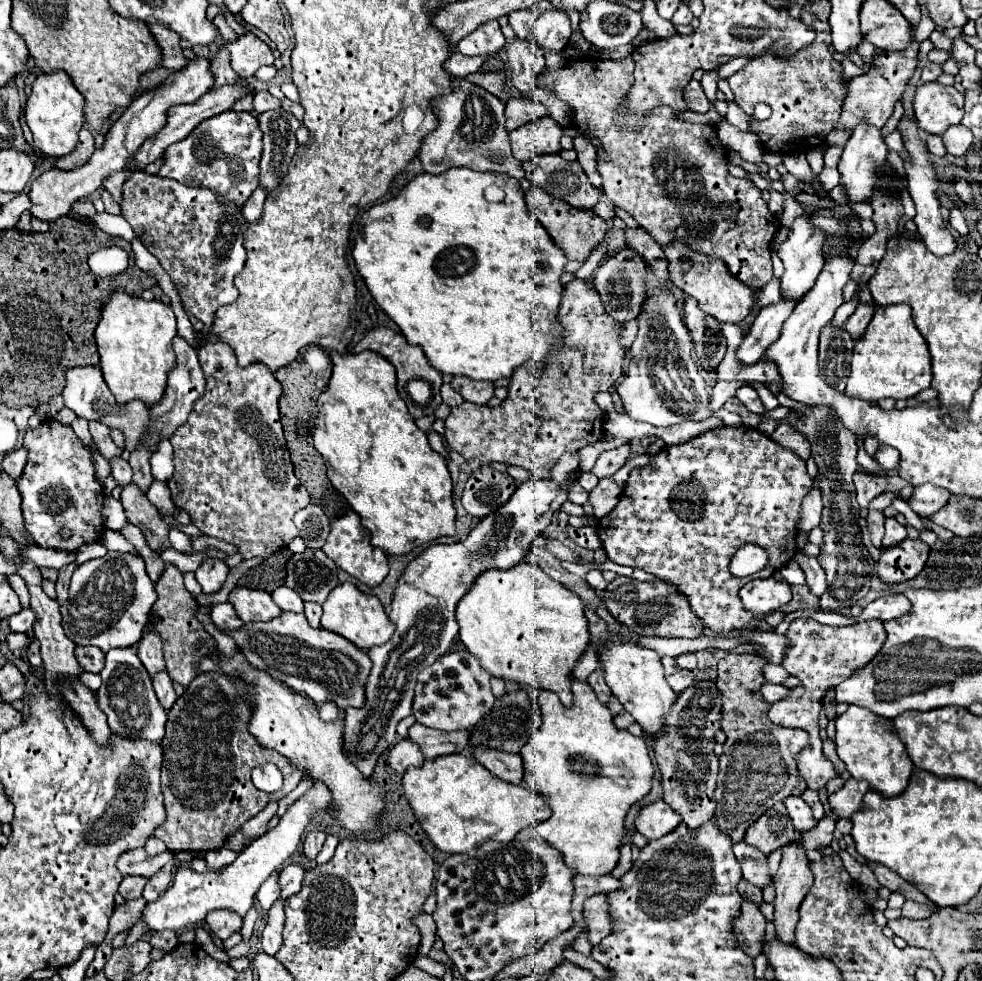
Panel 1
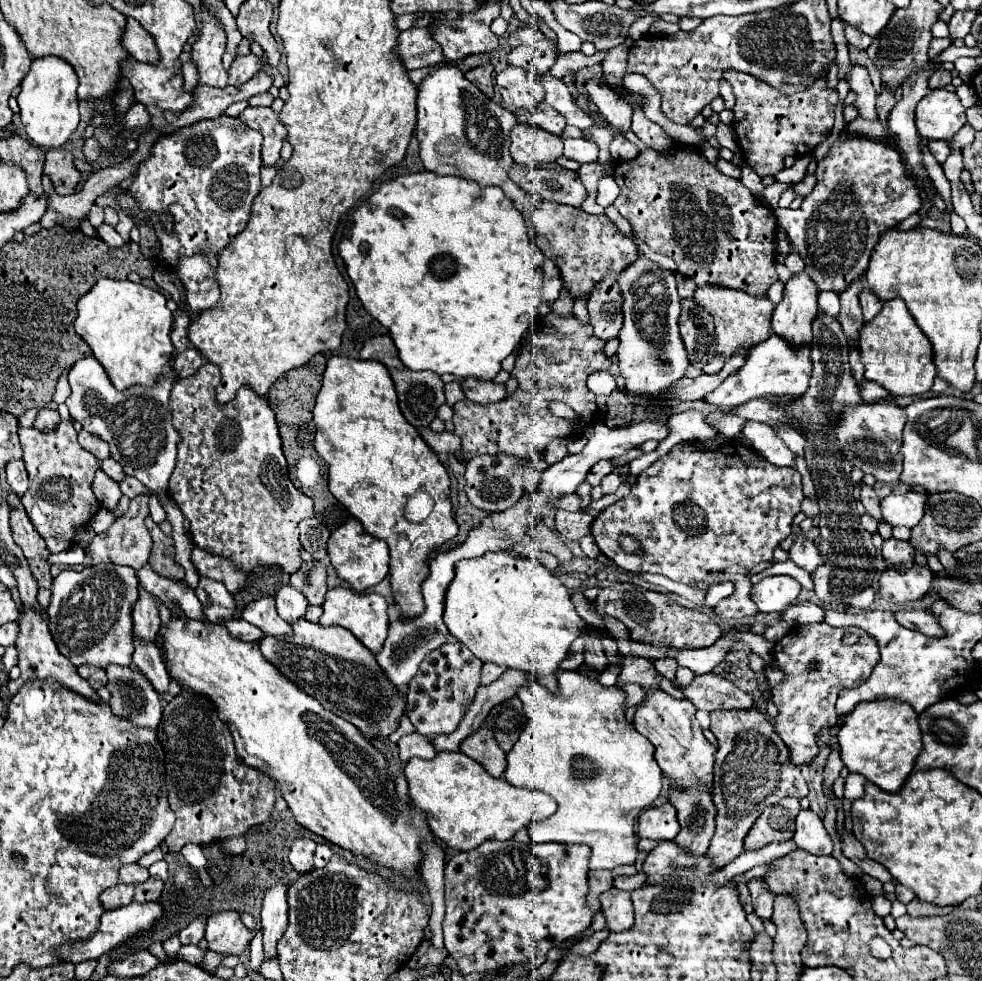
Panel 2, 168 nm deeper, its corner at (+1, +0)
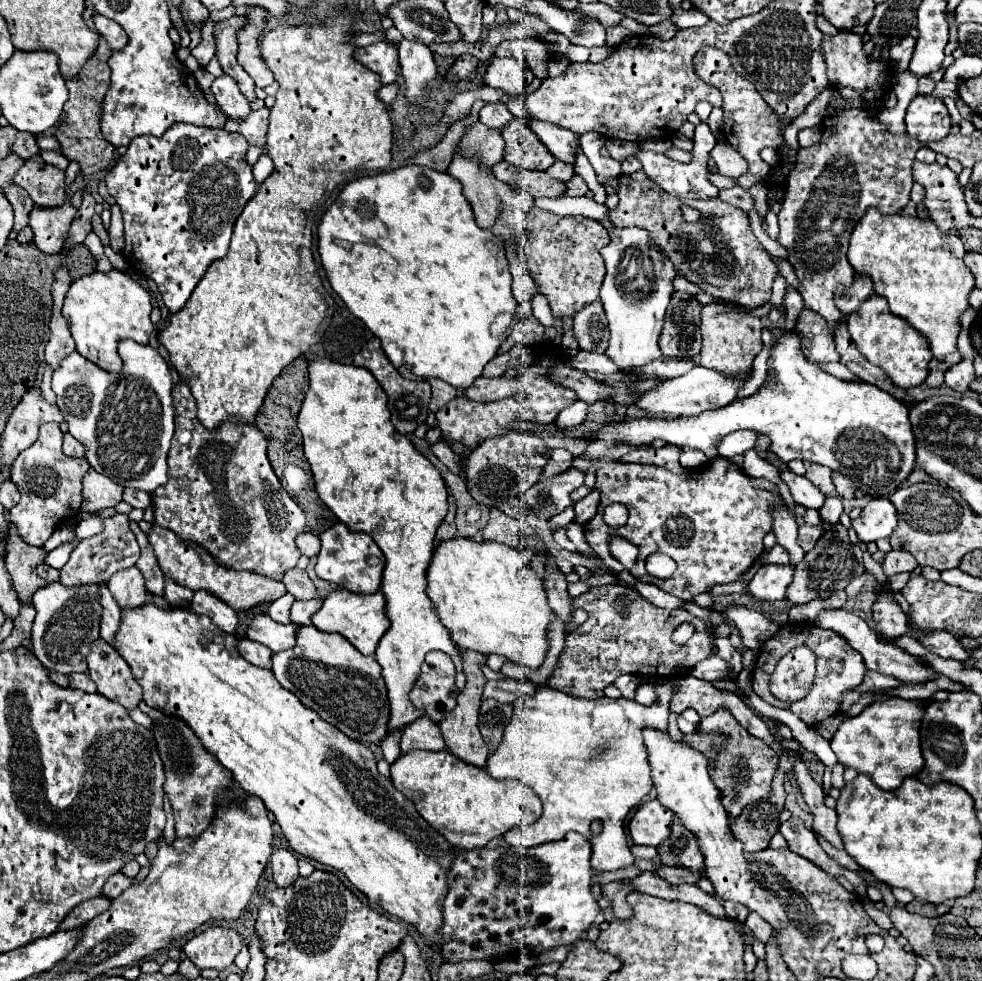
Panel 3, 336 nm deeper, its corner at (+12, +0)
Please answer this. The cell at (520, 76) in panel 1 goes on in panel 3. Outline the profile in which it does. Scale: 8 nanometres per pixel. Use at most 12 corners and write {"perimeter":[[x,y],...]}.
{"perimeter":[[489,102],[479,120],[501,130],[513,112],[503,102]]}

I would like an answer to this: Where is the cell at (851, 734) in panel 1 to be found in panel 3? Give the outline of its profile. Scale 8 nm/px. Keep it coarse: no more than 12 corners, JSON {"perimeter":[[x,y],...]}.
{"perimeter":[[891,698],[841,722],[845,768],[895,790],[923,766],[923,704]]}

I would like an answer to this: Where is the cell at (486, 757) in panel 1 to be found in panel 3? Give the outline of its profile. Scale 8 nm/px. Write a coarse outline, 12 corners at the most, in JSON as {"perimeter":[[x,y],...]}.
{"perimeter":[[463,652],[467,686],[439,722],[447,750],[485,768],[479,732],[485,656]]}

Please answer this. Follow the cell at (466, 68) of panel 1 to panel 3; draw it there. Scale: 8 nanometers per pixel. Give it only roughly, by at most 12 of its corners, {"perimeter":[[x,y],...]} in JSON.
{"perimeter":[[387,84],[379,90],[379,98],[391,104],[399,94],[399,84]]}

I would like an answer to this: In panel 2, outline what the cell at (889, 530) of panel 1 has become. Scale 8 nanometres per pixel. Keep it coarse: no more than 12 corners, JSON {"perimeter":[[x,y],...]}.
{"perimeter":[[884,540],[882,556],[890,566],[912,568],[914,548]]}

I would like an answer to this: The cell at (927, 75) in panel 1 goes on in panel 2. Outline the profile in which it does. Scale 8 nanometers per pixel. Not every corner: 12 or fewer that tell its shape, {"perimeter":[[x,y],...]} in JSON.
{"perimeter":[[938,68],[930,76],[930,90],[944,88],[952,80],[952,74]]}

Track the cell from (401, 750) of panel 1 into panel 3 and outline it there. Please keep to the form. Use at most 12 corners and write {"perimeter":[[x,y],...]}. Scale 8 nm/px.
{"perimeter":[[421,716],[403,728],[399,748],[443,750],[439,726]]}

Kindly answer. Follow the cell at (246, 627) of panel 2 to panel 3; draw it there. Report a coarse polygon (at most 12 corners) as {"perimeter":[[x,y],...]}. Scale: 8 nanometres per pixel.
{"perimeter":[[239,638],[239,652],[251,664],[271,668],[271,650]]}

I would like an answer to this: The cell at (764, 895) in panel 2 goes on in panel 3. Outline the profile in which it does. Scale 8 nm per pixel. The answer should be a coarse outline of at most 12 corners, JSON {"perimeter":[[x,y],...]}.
{"perimeter":[[749,912],[745,924],[755,938],[767,942],[771,924],[759,918],[757,912]]}

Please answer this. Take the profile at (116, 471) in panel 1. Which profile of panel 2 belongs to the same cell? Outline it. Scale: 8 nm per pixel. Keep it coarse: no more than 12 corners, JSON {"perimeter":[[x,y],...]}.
{"perimeter":[[128,478],[120,484],[122,494],[134,498],[138,494],[152,496],[144,484]]}

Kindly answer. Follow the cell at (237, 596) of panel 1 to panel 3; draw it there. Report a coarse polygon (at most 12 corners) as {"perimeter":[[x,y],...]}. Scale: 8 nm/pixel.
{"perimeter":[[253,616],[247,638],[281,652],[295,644],[297,624]]}

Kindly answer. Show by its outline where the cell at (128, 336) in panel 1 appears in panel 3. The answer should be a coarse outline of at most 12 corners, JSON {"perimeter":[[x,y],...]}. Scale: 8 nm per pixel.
{"perimeter":[[119,270],[71,282],[77,352],[121,372],[121,340],[149,344],[151,296]]}

